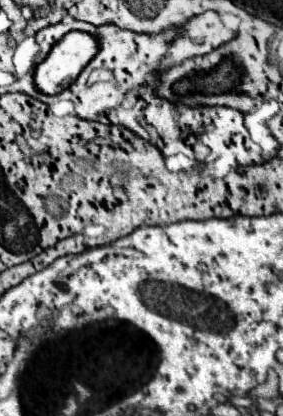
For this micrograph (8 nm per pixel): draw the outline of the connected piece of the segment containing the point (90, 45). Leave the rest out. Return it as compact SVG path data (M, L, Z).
M71 31L53 45L45 61L35 67L35 85L47 93L57 95L69 87L77 75L97 55L99 39L85 31Z

